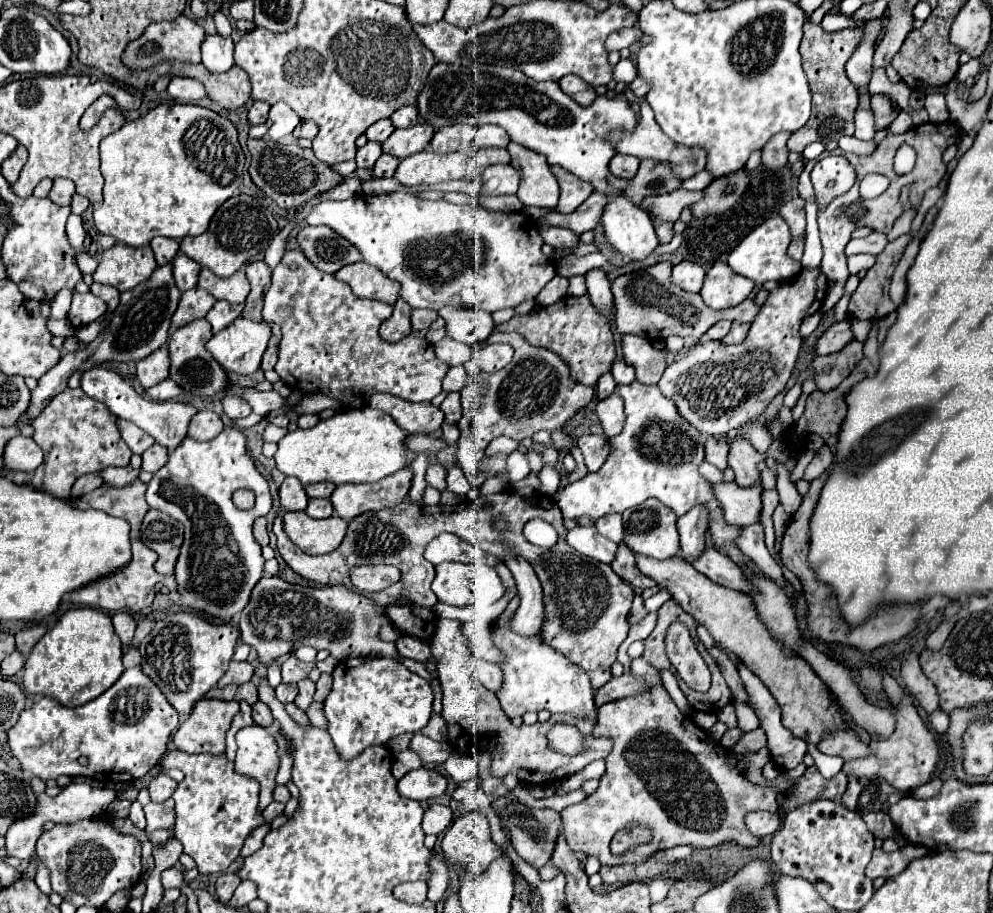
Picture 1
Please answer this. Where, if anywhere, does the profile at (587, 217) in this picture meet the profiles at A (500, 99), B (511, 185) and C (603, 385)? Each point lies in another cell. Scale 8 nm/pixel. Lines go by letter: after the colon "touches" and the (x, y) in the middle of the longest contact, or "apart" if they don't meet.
A: touches (602, 192)
B: apart
C: apart

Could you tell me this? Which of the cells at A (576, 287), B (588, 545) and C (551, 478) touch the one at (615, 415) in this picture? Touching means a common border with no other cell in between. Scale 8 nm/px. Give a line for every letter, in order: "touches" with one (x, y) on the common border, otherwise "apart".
A: apart
B: apart
C: apart

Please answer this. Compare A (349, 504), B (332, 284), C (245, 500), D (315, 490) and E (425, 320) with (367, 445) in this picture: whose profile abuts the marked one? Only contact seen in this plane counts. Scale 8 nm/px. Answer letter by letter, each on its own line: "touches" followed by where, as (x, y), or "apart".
A: touches (375, 480)
B: touches (353, 408)
C: apart
D: touches (321, 482)
E: apart

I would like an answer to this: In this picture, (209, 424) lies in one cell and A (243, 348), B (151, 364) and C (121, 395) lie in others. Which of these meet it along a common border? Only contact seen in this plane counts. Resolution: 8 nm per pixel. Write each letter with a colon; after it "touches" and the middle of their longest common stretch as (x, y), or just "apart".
A: apart
B: apart
C: touches (189, 422)

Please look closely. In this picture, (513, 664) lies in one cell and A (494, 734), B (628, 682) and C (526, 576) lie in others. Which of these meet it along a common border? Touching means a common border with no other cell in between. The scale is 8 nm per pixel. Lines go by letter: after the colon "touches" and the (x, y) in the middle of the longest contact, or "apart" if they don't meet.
A: touches (574, 716)
B: touches (594, 699)
C: touches (521, 634)

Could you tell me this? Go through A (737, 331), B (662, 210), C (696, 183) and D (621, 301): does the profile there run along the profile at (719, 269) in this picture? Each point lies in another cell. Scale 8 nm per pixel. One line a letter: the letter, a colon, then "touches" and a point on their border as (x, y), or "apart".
A: apart
B: apart
C: apart
D: touches (720, 309)

